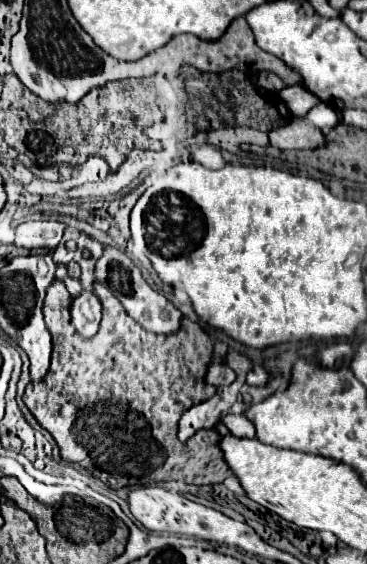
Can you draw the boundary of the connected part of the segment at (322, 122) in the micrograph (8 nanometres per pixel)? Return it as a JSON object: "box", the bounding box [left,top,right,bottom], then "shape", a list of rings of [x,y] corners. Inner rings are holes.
{"box":[306,103,338,131],"shape":[[[326,103],[314,105],[314,107],[306,113],[306,119],[308,119],[314,127],[318,127],[318,129],[322,129],[322,131],[330,131],[332,127],[338,125],[338,115],[336,115]]]}

